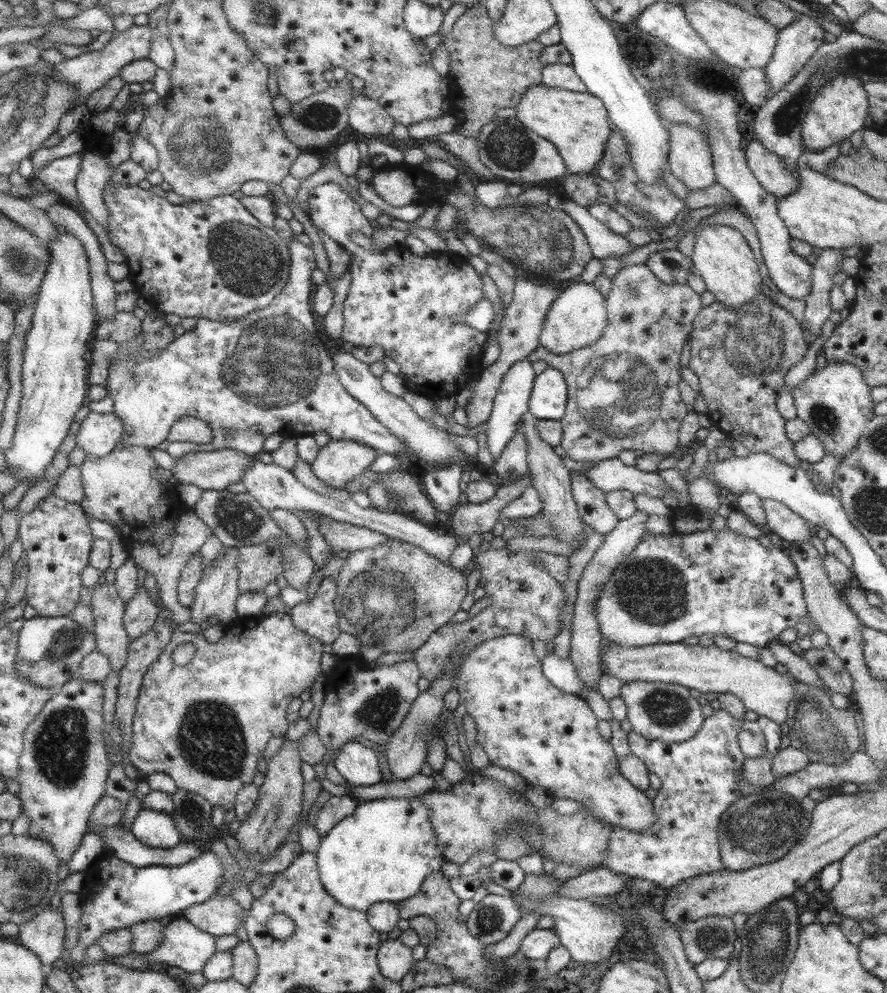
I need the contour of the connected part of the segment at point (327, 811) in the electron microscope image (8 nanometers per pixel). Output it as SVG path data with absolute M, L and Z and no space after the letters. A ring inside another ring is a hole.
M349 795L330 796L315 813L314 829L318 837L325 836L342 818L351 816L358 808L359 800Z

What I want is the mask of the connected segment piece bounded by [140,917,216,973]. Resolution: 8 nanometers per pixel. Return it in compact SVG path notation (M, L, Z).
M179 917L165 924L159 944L140 957L144 966L161 962L188 973L197 973L216 951L213 941L212 934L199 930L187 919Z

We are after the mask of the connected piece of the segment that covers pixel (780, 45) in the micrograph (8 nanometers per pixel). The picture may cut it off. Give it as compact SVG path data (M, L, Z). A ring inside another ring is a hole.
M797 13L791 24L778 30L771 60L764 66L770 88L768 98L793 80L794 74L799 72L818 46L824 43L823 32L813 17L802 13Z

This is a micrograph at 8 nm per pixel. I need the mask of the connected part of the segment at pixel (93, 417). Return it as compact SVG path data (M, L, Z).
M91 411L81 422L76 444L87 455L99 458L109 456L123 436L123 421L113 412Z

